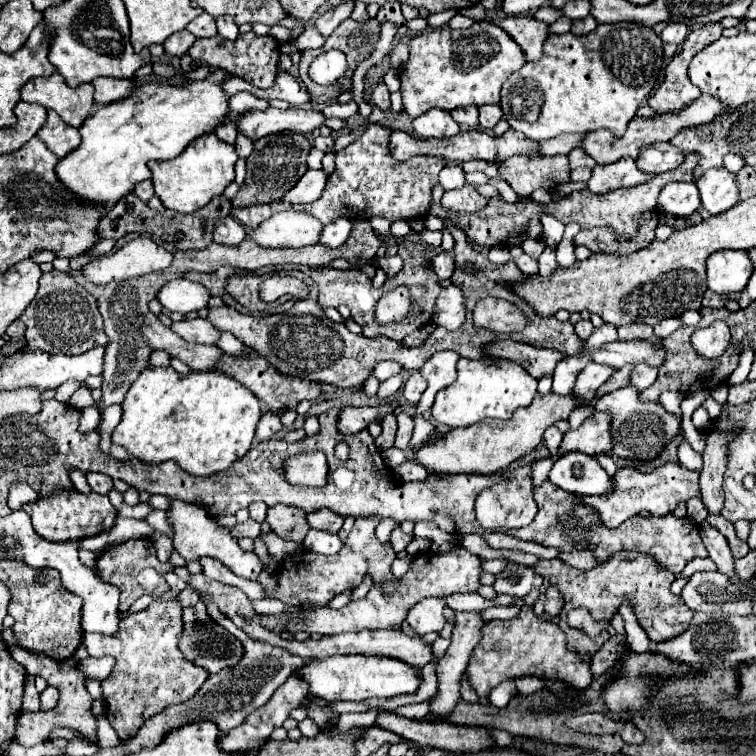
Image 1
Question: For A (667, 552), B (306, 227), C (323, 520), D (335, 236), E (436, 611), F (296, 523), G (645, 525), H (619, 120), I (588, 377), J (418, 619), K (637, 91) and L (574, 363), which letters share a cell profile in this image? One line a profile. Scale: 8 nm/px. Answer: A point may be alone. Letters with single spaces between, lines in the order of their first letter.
A G
B
C
D
E J
F
H K
I
L

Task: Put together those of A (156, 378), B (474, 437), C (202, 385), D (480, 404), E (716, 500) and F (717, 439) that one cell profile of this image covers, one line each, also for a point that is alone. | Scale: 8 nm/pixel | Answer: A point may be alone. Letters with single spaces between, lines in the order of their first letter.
A C
B
D
E F

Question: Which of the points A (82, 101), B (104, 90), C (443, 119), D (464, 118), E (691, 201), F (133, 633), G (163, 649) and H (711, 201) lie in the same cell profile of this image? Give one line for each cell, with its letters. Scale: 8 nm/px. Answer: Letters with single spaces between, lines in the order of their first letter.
A
B
C
D
E
F G
H

